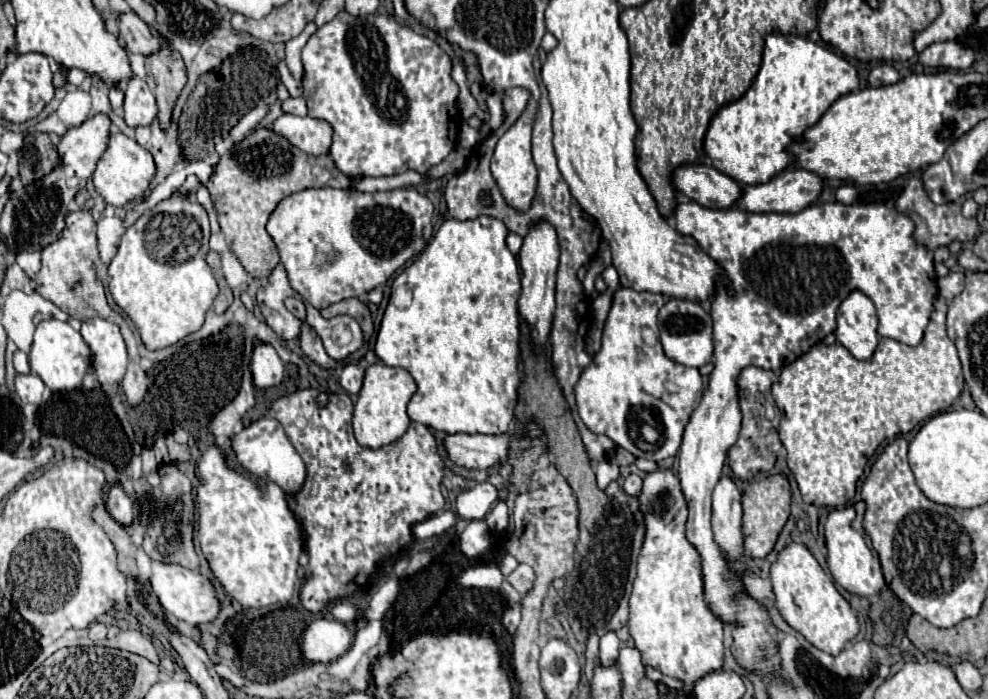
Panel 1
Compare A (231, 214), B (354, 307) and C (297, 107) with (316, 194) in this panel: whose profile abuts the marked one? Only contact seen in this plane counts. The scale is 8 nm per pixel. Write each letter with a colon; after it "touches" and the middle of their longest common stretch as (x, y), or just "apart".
A: touches (284, 197)
B: touches (341, 300)
C: apart

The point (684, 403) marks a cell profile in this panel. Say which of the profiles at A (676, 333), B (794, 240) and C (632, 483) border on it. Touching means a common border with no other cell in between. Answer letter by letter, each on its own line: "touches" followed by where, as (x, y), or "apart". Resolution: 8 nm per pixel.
A: touches (675, 361)
B: touches (689, 418)
C: apart

